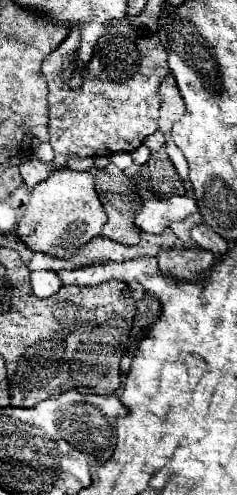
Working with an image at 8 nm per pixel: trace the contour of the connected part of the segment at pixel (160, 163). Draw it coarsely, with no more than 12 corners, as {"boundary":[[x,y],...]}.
{"boundary":[[164,147],[150,153],[148,187],[156,195],[184,195]]}

